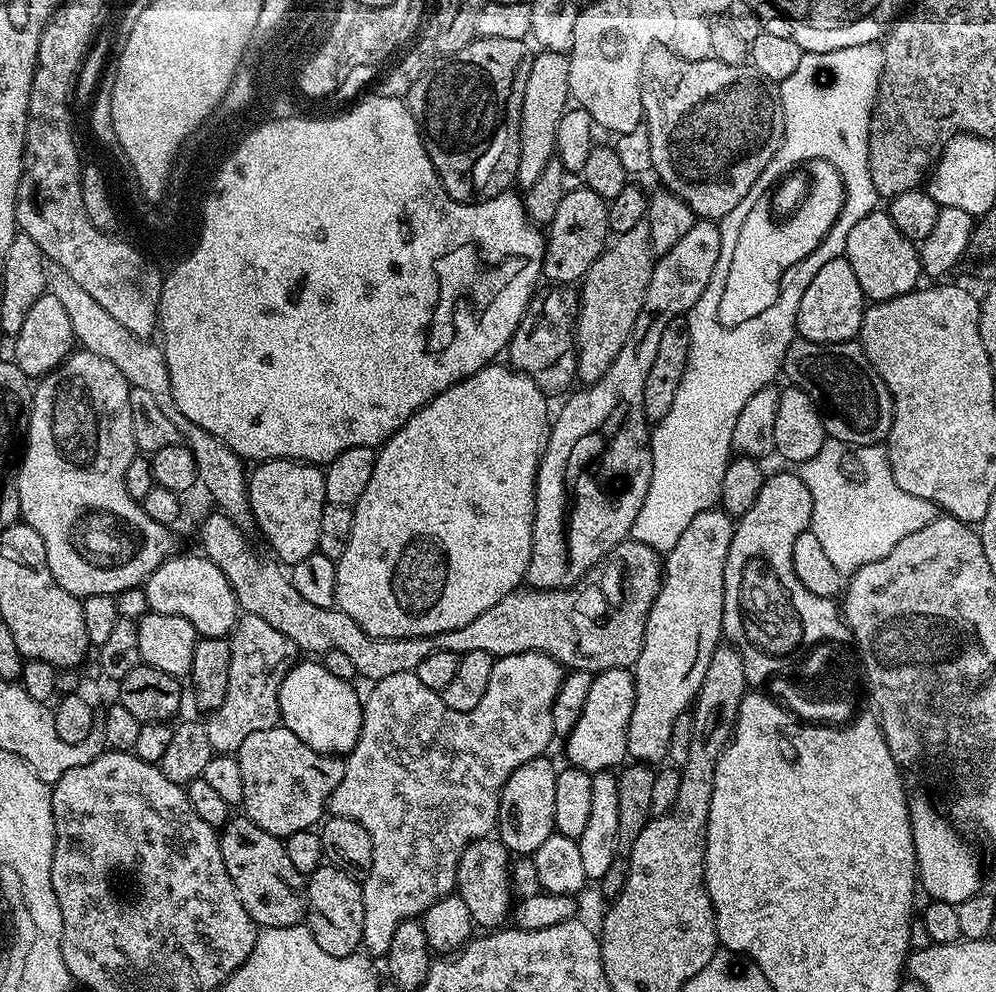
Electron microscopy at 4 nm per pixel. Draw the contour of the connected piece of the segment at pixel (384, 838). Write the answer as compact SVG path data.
M519 652L509 656L501 656L496 660L494 670L490 670L490 686L486 686L486 698L474 706L474 710L463 712L462 710L450 710L446 702L442 702L440 693L422 686L421 680L415 672L403 672L402 674L390 674L390 678L382 678L371 685L372 688L363 697L364 721L358 742L354 750L348 753L344 760L344 773L342 782L334 790L334 794L328 799L327 811L333 816L349 816L356 820L370 834L370 842L374 846L374 862L367 876L363 877L364 909L366 918L362 926L362 944L373 957L387 957L390 950L390 938L394 938L394 930L404 920L423 917L424 912L434 906L442 897L456 892L456 875L458 874L458 862L460 853L464 847L475 840L483 840L488 832L497 827L496 819L500 809L500 788L526 762L530 762L535 756L543 756L549 750L548 743L554 740L552 731L552 707L554 698L562 686L566 672L557 660L553 660L544 652Z

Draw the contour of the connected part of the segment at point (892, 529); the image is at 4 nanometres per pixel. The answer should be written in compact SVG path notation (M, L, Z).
M825 439L822 450L799 465L798 474L802 482L806 482L806 490L810 490L812 499L810 530L818 534L818 542L822 542L822 550L826 550L834 567L845 574L858 571L866 566L866 562L878 562L878 558L886 558L886 554L890 554L890 550L894 550L894 546L898 546L906 534L914 534L914 530L922 530L922 526L930 526L930 522L938 515L934 502L926 502L926 498L914 498L914 494L906 494L906 490L894 482L887 451L880 446L858 448L841 440Z

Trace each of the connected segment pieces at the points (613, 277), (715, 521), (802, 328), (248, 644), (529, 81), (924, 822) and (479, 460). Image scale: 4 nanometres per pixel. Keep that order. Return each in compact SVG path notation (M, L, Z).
M647 219L638 222L634 230L619 233L605 247L604 252L590 266L578 288L580 312L576 315L576 375L585 385L595 382L610 370L618 350L626 346L638 310L646 298L646 286L650 286L650 274L654 253L650 242Z
M719 507L707 508L698 514L698 518L694 518L694 522L690 522L690 526L686 526L686 530L682 530L678 546L671 548L663 557L660 592L654 598L654 606L650 606L642 650L634 665L636 697L628 727L628 756L633 761L656 766L661 763L660 759L663 761L667 757L674 722L678 714L691 709L702 686L702 678L706 678L706 666L710 666L714 650L721 647L724 631L724 559L726 554L730 554L733 527L733 517L727 512Z
M844 256L834 258L814 274L810 286L800 299L796 315L796 330L803 339L819 344L842 344L859 337L860 323L864 317L866 297L858 278L854 278L854 266Z
M241 615L230 633L230 682L222 706L210 713L206 727L216 754L235 754L246 737L281 723L280 687L286 674L298 663L298 649L286 634L257 616Z
M537 51L537 56L527 65L528 77L524 80L524 93L520 96L520 153L516 156L516 180L521 189L527 190L534 182L538 182L542 170L546 170L546 162L554 159L556 152L556 135L558 122L562 114L570 107L570 62L562 52Z
M913 795L908 801L910 826L916 847L918 865L918 884L929 892L932 900L941 900L947 904L961 904L966 898L977 895L980 888L980 860L972 853L968 844L960 841L957 829L924 796Z
M493 362L438 394L429 404L418 409L385 444L380 445L374 462L374 474L366 485L366 494L362 494L352 508L354 530L350 534L346 554L336 561L335 607L354 618L354 622L358 622L368 636L414 638L466 626L466 622L474 622L482 610L490 610L494 602L517 591L530 566L532 527L536 517L536 467L542 459L542 445L550 424L548 400L546 393L524 372L517 372L504 362Z

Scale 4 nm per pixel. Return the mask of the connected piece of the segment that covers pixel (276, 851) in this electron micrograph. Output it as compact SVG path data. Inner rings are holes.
M233 815L218 832L222 862L226 862L226 874L238 890L246 914L261 929L289 928L305 919L308 907L306 878L294 870L286 855L284 840L274 834L266 834L262 826L254 826L247 816Z

